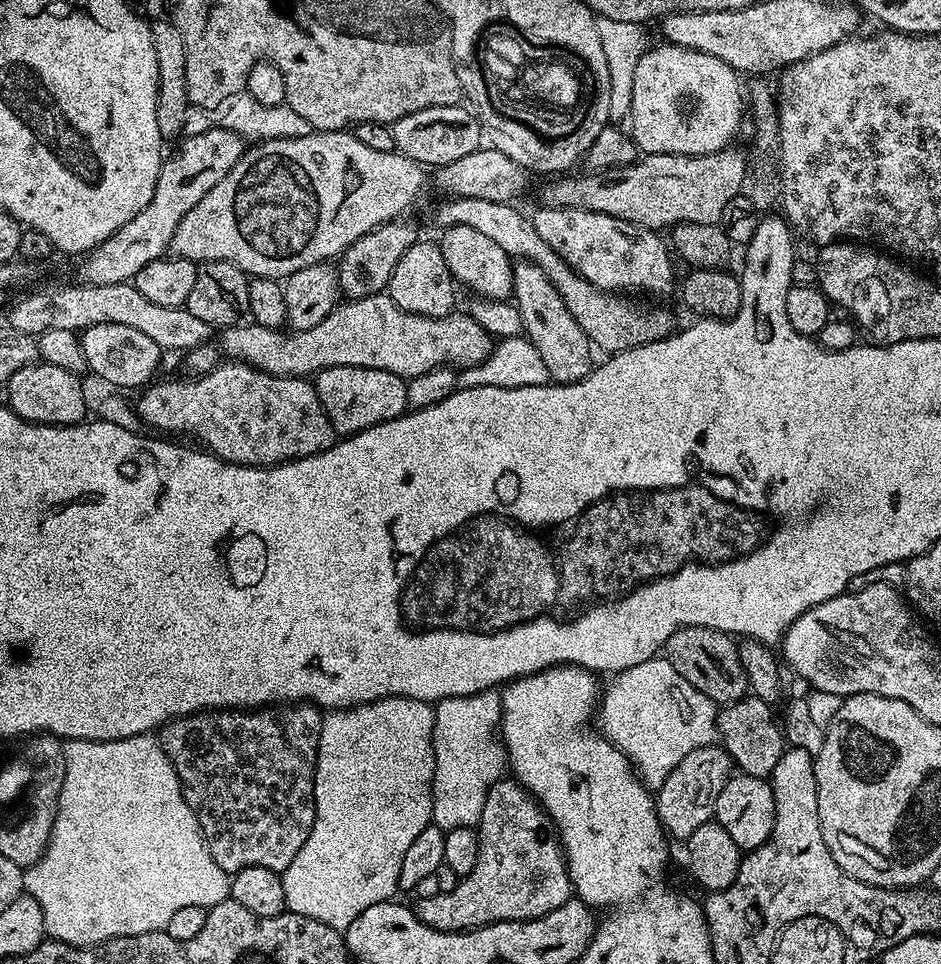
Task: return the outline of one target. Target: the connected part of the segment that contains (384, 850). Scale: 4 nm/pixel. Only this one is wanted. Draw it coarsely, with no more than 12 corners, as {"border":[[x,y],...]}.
{"border":[[429,701],[329,711],[287,911],[343,930],[432,823]]}

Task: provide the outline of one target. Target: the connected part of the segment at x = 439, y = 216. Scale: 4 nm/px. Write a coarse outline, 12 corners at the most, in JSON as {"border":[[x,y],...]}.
{"border":[[461,196],[441,229],[470,226],[537,264],[604,354],[672,335],[666,309],[599,288],[550,250],[515,203]]}

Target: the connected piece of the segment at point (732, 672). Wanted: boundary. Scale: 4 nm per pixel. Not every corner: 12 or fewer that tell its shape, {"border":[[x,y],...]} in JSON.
{"border":[[680,628],[663,659],[717,706],[749,695],[737,641]]}

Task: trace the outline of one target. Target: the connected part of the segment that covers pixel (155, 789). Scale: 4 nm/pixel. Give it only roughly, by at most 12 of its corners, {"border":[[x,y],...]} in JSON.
{"border":[[155,735],[69,740],[24,868],[51,939],[229,899]]}

